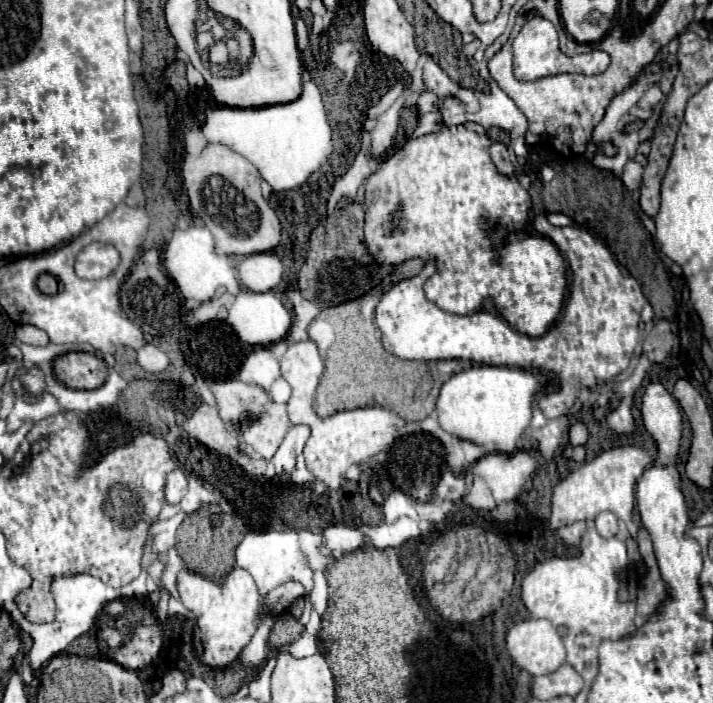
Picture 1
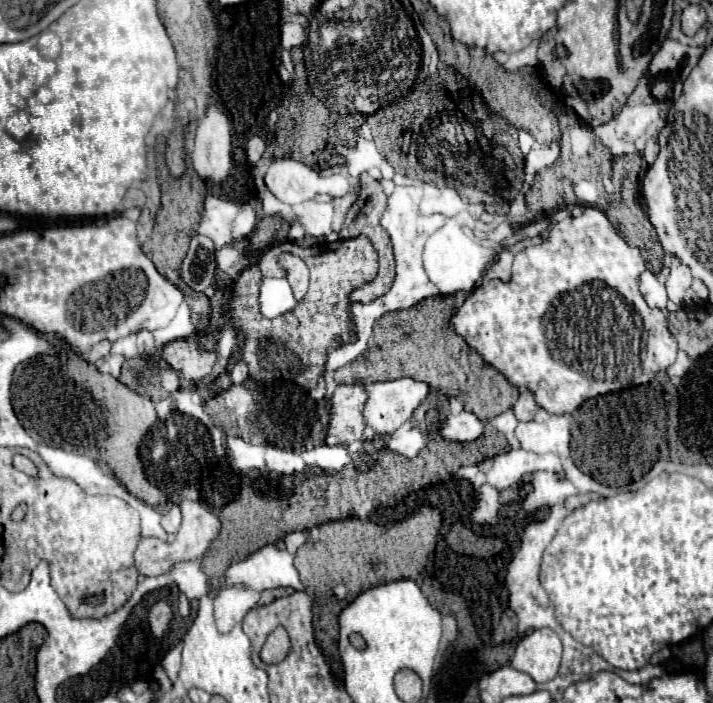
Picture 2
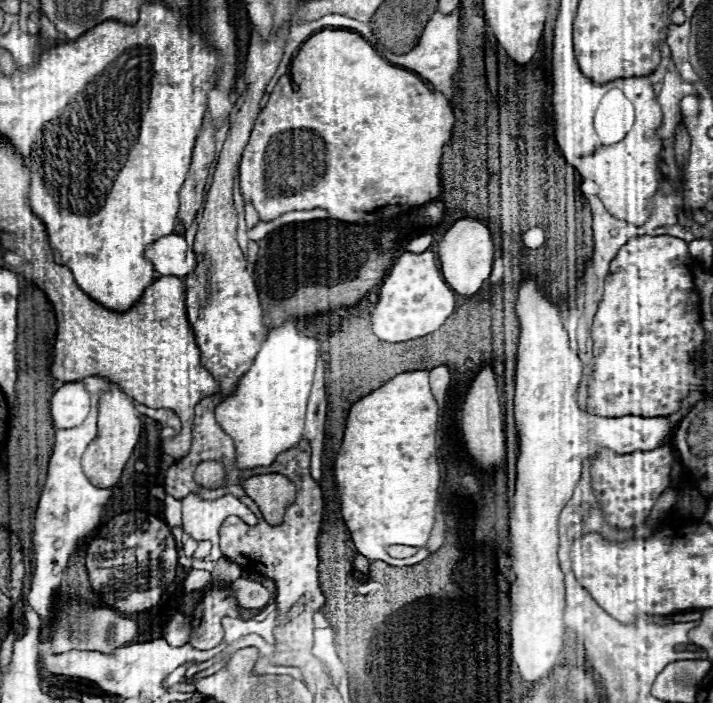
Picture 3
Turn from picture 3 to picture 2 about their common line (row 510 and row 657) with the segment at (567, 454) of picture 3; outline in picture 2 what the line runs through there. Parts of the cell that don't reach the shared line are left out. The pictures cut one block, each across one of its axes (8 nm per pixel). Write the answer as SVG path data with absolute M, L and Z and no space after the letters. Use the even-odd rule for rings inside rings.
M550 628L534 630L530 636L522 638L510 664L542 684L556 676L562 658L562 642Z

